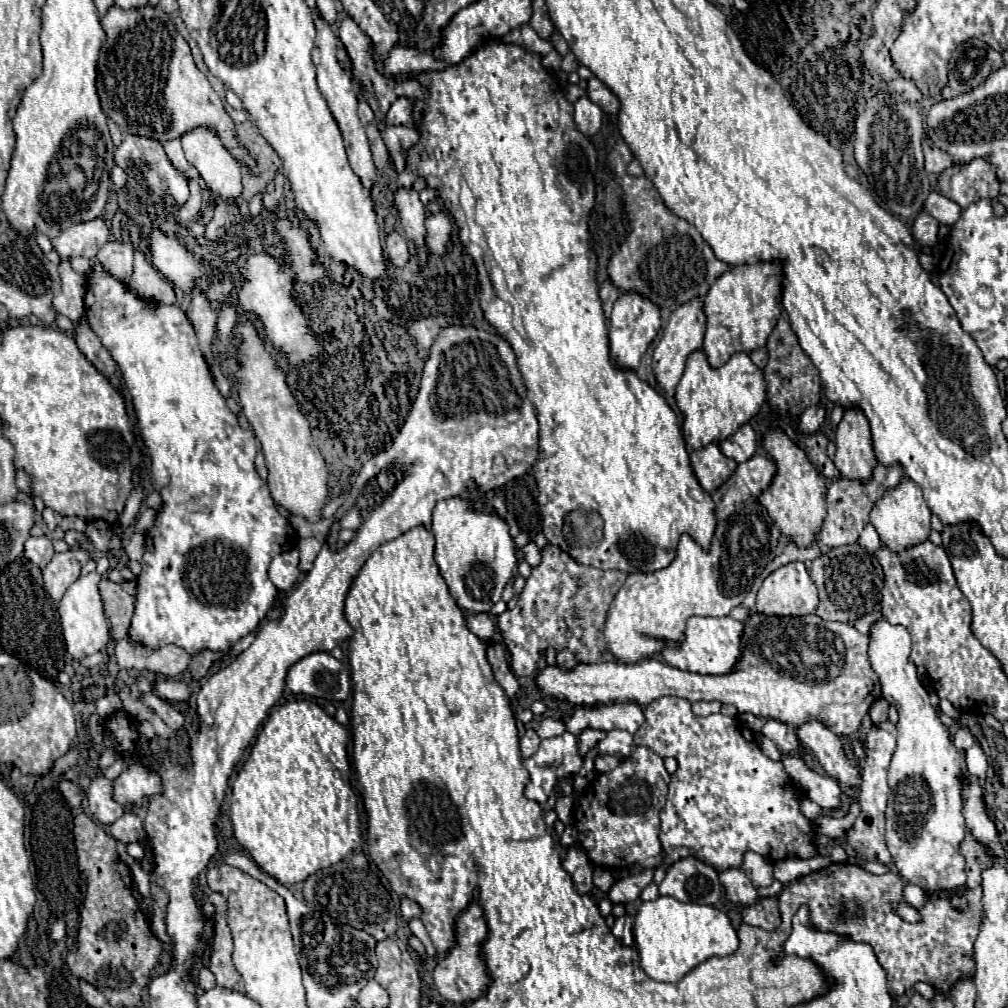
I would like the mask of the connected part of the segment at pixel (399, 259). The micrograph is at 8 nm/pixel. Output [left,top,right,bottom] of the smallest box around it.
[386,231,408,267]

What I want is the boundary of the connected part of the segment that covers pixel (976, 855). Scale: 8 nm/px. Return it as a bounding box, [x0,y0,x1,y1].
[962,835,984,889]

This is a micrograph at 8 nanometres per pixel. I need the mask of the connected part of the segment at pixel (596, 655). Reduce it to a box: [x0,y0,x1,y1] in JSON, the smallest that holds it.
[498,545,624,675]

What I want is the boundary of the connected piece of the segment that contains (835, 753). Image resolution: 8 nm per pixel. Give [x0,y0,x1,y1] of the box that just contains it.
[796,721,860,787]

